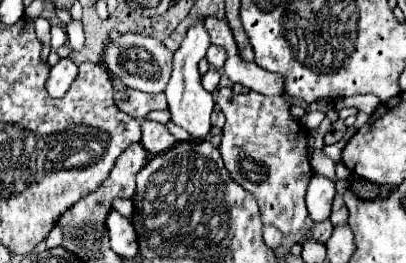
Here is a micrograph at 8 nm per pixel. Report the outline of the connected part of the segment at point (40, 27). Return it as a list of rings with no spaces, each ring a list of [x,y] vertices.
[[[43,16],[35,18],[35,32],[37,32],[37,38],[41,40],[41,44],[43,46],[41,51],[41,60],[44,63],[47,62],[48,56],[51,51],[50,30],[51,30],[51,22],[49,22],[47,18],[43,18]]]

